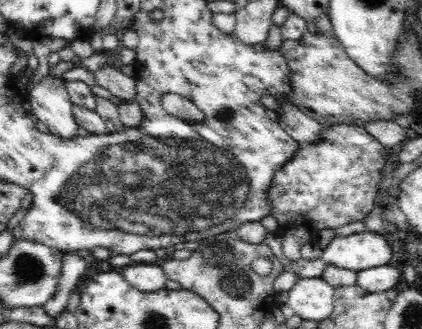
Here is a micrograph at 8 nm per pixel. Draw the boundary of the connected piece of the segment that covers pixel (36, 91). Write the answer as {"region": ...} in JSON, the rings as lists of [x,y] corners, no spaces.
{"region":[[[46,76],[32,87],[26,99],[33,109],[31,116],[44,123],[48,132],[59,138],[76,139],[86,135],[86,132],[75,120],[74,105],[64,83],[62,77]]]}

